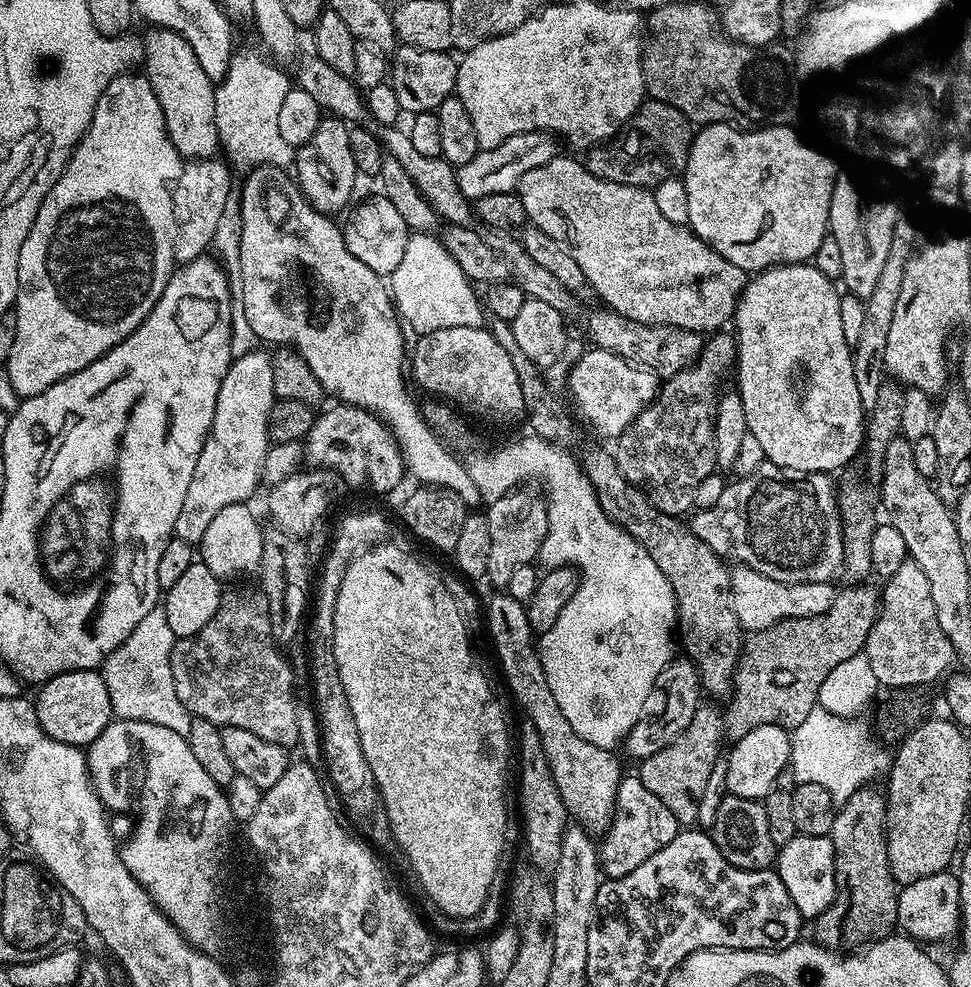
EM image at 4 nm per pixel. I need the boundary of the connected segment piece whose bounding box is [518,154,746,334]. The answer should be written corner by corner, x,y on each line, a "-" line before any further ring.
558,154
550,162
546,162
542,166
534,166
534,170
522,174
518,195
524,207
525,217
530,221
531,227
542,229
546,234
550,234
550,238
554,238
559,244
568,247
570,258
574,258
574,262
578,262
578,270
582,270
582,274
586,274
586,282
588,283
589,289
593,293
596,291
605,300
601,301
611,311
622,314
634,322
678,326
679,328
685,328
691,332
699,332
701,334
715,333
717,330
725,327
724,323
727,320
729,323
733,319
736,313
736,304
740,300
740,294
746,283
746,273
738,266
734,266
730,262
723,260
709,244
699,240
693,234
691,228
667,221
662,213
658,211
658,202
654,202
649,189
635,188
629,184
619,184
618,182
603,180
594,174
590,174
588,167
581,163
581,161
579,164
578,161
571,160
570,157
564,156
564,154

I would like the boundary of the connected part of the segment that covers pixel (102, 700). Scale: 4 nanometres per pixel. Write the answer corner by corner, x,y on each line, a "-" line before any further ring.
91,668
58,674
39,685
37,692
40,693
34,696
34,703
38,714
38,722
47,736
63,744
83,749
85,746
92,744
94,738
98,738
98,734
102,734
102,730
106,730
106,726
111,724
114,719
110,706
110,694
106,694
106,682
100,676
99,671

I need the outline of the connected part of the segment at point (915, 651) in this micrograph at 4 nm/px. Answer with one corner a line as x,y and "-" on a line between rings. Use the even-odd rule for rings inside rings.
909,558
906,562
902,564
901,569
897,571
896,574
887,577
881,591
881,604
880,612
876,616
876,621
874,626
871,627
870,634
867,635
867,642
864,644
863,653
867,656
870,665
873,669
873,673
876,675
877,682
881,687
888,688
908,688
904,690
914,690
912,688
916,686
922,686
928,684
936,679
938,679
948,668
948,666
955,661
955,648
950,642
949,638
945,636
945,632
941,630
941,627
938,625
938,616
934,607
934,598
931,597
930,593
930,582
926,579
926,574
923,574
922,568
918,566

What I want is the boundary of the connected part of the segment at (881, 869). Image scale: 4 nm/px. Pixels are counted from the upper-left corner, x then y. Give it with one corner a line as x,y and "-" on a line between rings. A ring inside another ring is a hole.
876,786
859,788
836,809
832,845
836,863
836,897
821,916
816,917
815,943
833,950
839,944
864,946
893,935
897,927
898,885
890,870
888,857
888,801

